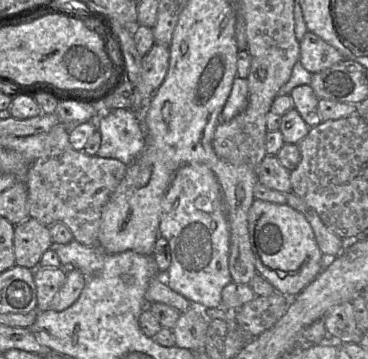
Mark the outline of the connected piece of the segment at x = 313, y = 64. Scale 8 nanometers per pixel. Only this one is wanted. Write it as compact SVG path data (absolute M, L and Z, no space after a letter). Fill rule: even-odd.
M309 31L299 42L299 47L299 61L311 74L318 73L344 60L335 47Z

